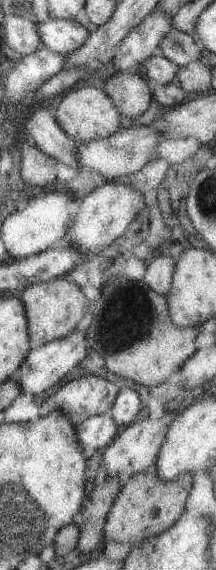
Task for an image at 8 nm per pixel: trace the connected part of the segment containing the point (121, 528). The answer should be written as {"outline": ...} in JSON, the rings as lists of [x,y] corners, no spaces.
{"outline":[[[155,462],[144,472],[133,474],[119,488],[109,508],[102,527],[103,540],[106,542],[112,540],[127,550],[132,542],[140,543],[170,528],[184,512],[183,508],[191,489],[192,477],[192,473],[182,473],[171,481],[160,480],[155,475]]]}

